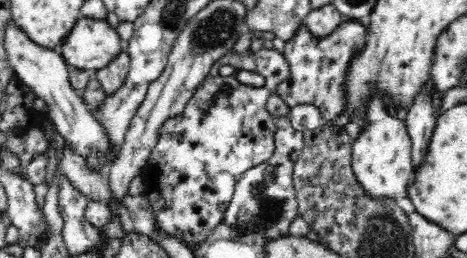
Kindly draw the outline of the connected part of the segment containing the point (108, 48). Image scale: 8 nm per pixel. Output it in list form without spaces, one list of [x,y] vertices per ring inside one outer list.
[[[83,16],[58,51],[72,67],[94,73],[123,52],[123,40],[106,18]]]

